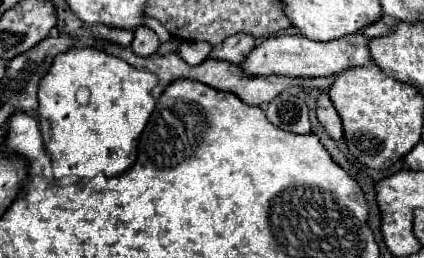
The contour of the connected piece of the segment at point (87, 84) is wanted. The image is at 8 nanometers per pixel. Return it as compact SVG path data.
M70 48L68 52L54 58L50 72L38 86L38 114L42 114L40 132L44 146L52 158L54 176L94 178L98 172L106 176L120 176L132 168L138 156L138 138L156 106L156 100L152 98L154 86L154 74L146 74L146 70L138 70L122 58L106 54L98 48Z

